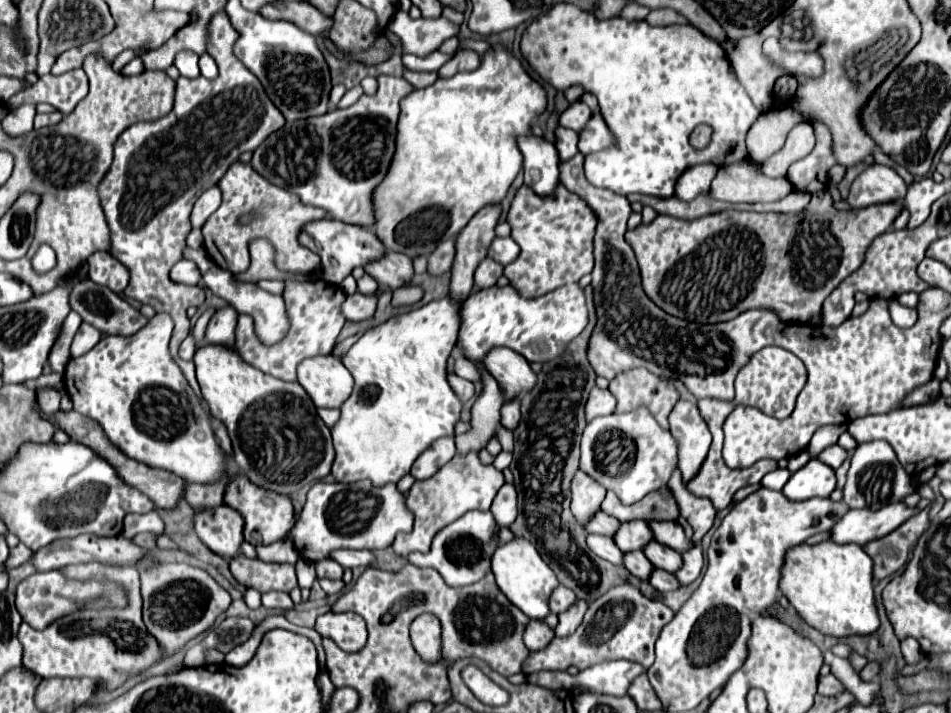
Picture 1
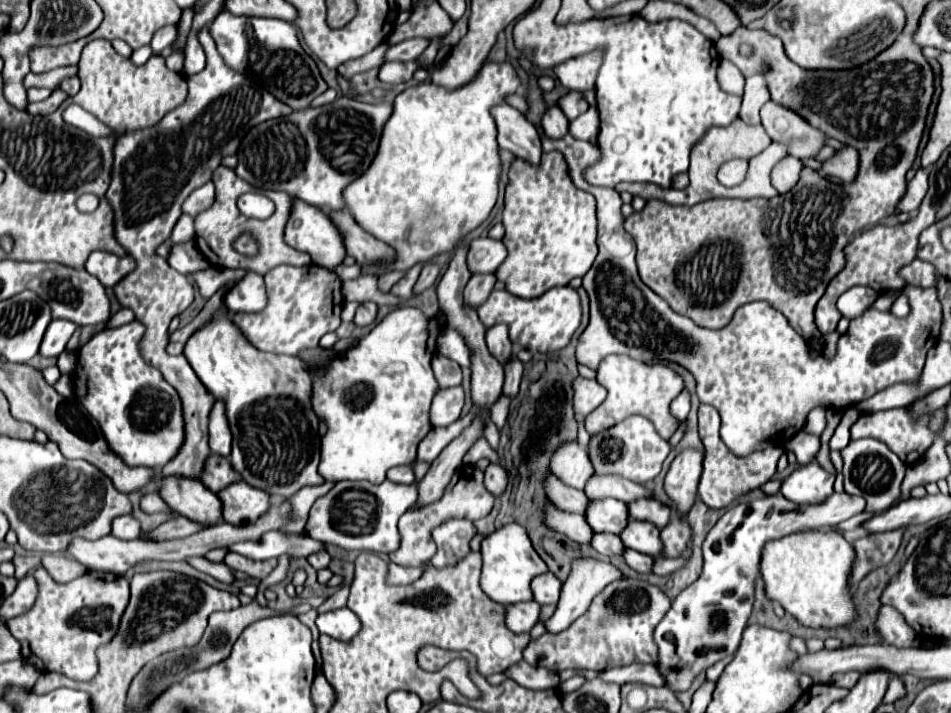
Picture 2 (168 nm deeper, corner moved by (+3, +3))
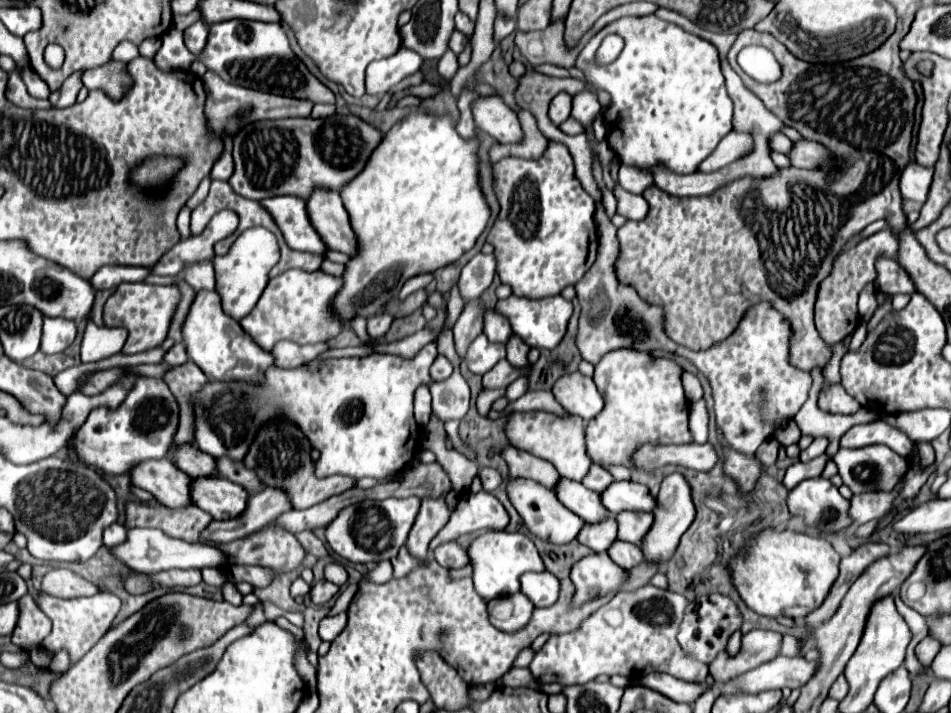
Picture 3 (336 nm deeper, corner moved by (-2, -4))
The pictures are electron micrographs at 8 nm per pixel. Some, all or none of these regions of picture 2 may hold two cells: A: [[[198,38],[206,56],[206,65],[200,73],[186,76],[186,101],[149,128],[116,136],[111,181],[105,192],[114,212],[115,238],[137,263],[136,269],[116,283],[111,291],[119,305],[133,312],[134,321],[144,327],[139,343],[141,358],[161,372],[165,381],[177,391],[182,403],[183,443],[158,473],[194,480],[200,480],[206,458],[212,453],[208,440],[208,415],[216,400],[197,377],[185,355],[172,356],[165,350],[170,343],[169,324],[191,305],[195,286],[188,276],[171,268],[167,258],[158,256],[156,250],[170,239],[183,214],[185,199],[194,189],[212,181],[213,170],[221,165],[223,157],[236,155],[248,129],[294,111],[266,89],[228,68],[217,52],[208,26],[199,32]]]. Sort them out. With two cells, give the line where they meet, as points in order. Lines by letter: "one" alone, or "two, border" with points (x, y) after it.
A: one

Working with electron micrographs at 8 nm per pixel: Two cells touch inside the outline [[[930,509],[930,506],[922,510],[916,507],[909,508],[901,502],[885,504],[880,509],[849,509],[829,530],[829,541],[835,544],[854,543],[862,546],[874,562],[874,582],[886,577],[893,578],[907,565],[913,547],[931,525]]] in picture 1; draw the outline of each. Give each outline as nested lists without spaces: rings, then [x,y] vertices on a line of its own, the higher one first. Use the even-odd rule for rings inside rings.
[[[901,502],[885,504],[880,509],[849,509],[829,530],[829,541],[863,547],[872,540],[887,536],[918,511],[916,507],[909,508]]]
[[[926,506],[908,518],[896,530],[890,531],[887,536],[864,544],[863,550],[874,562],[874,582],[886,577],[893,578],[904,569],[913,547],[931,525],[930,509],[930,506]]]

